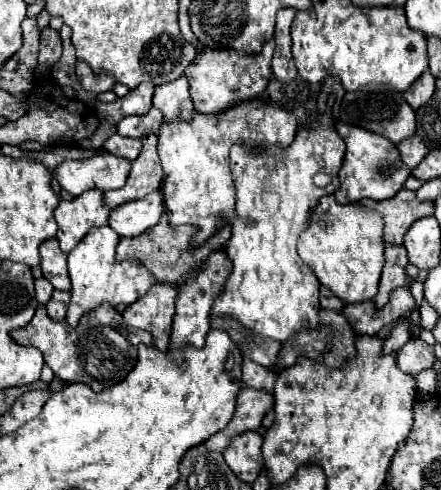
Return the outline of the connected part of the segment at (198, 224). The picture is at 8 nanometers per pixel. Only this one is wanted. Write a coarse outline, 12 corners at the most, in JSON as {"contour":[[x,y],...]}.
{"contour":[[260,101],[164,123],[172,227],[196,249],[234,223],[230,147],[286,149],[290,111]]}

